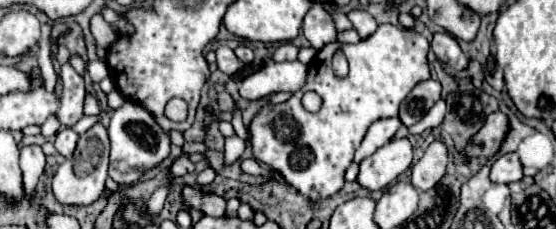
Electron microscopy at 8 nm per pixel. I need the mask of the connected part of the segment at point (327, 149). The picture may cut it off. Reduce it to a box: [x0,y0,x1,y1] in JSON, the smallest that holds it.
[249,24,431,202]

